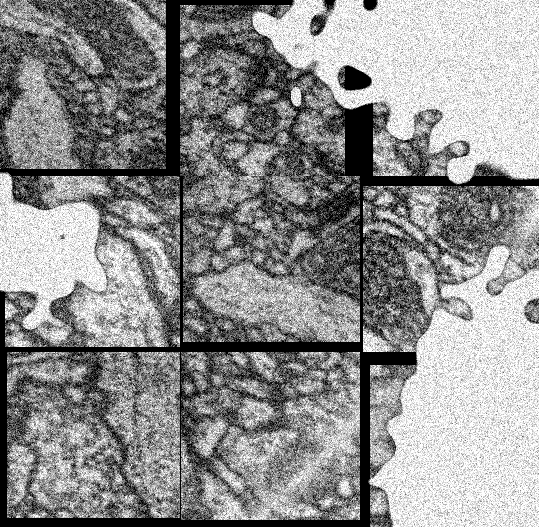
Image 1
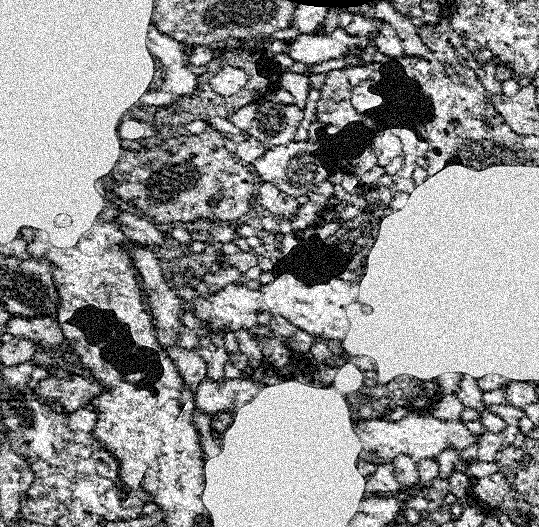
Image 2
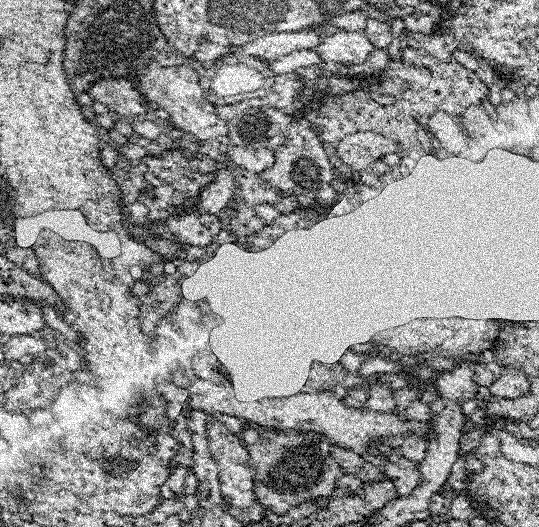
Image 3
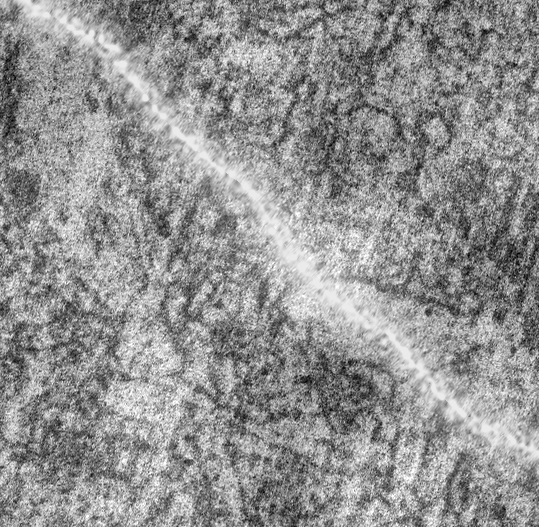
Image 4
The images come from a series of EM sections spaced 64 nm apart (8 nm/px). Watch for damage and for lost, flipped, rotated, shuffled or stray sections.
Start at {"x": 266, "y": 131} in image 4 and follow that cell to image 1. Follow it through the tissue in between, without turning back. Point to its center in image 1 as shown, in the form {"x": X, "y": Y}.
{"x": 233, "y": 150}

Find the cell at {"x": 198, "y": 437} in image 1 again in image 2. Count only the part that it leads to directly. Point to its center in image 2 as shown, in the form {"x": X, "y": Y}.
{"x": 221, "y": 421}

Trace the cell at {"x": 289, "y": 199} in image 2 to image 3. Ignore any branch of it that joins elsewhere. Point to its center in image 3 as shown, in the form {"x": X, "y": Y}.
{"x": 254, "y": 191}

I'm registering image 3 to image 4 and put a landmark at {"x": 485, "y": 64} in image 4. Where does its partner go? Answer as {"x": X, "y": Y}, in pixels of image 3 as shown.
{"x": 496, "y": 62}

